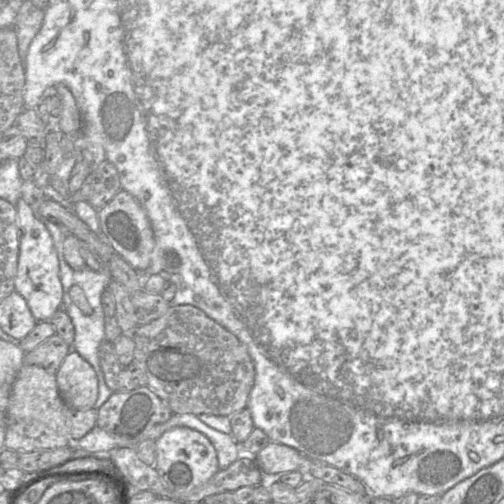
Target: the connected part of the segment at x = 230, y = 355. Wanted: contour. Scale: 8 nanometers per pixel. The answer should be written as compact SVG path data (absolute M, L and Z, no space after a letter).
M189 304L170 306L161 317L138 325L132 339L135 342L132 363L144 371L146 385L169 405L174 414L230 417L247 408L255 381L254 362L246 345L201 309Z

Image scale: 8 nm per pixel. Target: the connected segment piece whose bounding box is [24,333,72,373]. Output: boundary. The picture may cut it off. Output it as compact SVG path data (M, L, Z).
M55 333L33 350L25 352L24 364L38 365L50 373L56 373L62 361L71 350L72 346Z

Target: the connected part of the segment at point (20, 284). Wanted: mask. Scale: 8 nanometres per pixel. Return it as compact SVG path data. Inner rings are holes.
M20 198L15 207L20 240L14 288L24 297L37 322L49 321L62 307L63 288L57 252L46 225L37 218L31 206Z

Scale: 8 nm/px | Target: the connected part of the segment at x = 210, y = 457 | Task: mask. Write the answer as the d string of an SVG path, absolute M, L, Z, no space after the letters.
M177 426L165 431L156 444L156 470L170 490L191 491L206 483L218 470L218 458L211 441L201 432Z

